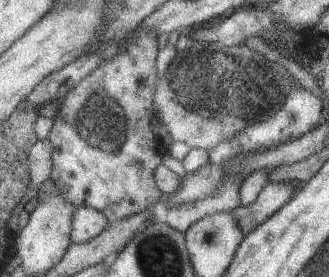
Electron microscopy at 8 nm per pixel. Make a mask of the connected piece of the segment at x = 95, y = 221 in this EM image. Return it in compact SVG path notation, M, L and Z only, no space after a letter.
M77 207L70 224L70 242L83 244L95 238L107 225L105 215L91 207Z

